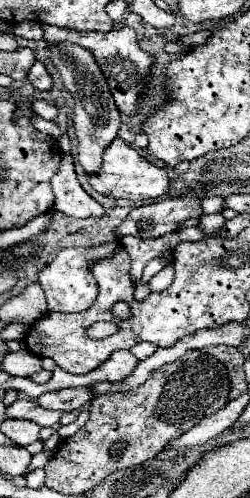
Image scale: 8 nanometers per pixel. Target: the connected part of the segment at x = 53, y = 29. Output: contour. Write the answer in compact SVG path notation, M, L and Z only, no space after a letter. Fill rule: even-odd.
M45 24L43 26L45 30L45 40L49 44L61 44L61 42L73 42L73 44L79 44L83 48L87 48L99 62L101 66L101 72L105 74L105 80L111 88L111 94L115 98L115 104L121 112L125 114L135 114L139 104L137 104L137 98L139 98L139 92L143 90L145 86L145 76L147 76L147 70L149 66L153 64L153 58L149 54L145 54L137 40L135 40L135 30L131 28L115 28L107 34L103 32L75 32L75 30L67 30L67 28L59 28L59 26L51 26L51 24Z

